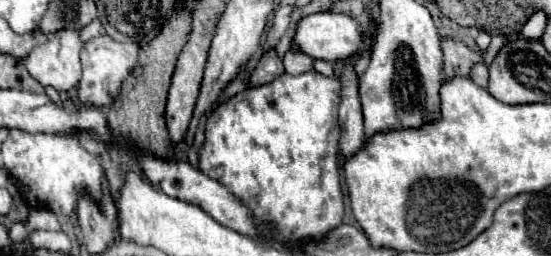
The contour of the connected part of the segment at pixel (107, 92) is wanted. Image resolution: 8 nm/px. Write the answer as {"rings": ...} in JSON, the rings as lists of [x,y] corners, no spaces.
{"rings":[[[110,36],[90,38],[82,50],[82,80],[78,86],[80,102],[86,106],[106,106],[120,92],[122,82],[138,62],[138,46],[134,42],[116,42]]]}

